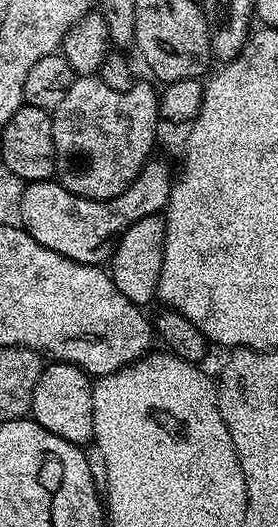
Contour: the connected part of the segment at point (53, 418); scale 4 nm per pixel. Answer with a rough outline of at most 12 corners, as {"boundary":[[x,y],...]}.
{"boundary":[[52,361],[31,418],[77,445],[93,438],[88,372]]}

